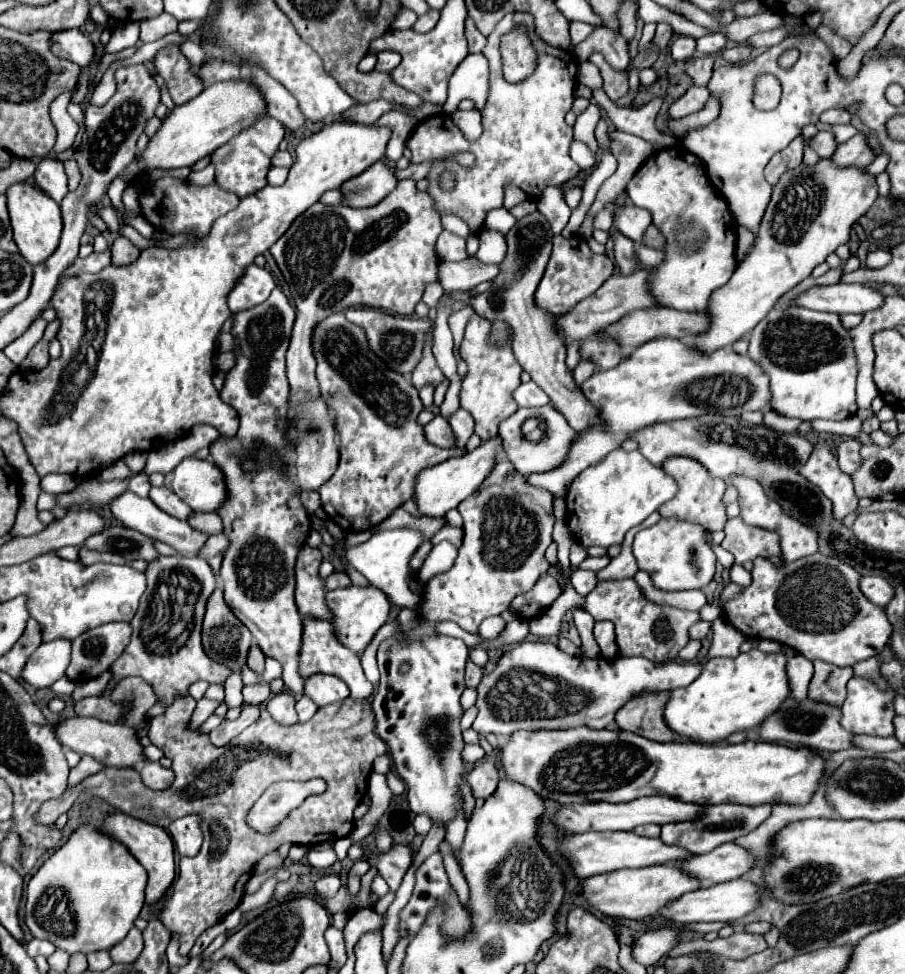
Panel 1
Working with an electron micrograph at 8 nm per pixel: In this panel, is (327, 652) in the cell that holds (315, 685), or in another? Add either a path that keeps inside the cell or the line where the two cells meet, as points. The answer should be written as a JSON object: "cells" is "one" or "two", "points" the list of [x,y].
{"cells":"two","points":[[305,678],[309,678],[310,674],[317,673],[336,675],[339,679],[342,679],[346,683],[346,686],[349,688],[350,691],[350,697]]}

